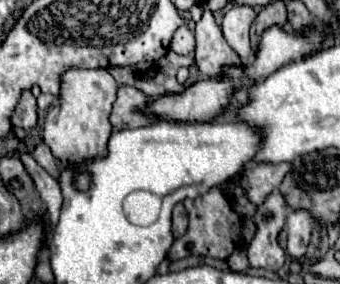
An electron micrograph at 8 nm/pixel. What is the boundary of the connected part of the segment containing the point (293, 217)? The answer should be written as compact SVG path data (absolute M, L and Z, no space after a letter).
M293 210L287 218L287 248L285 252L293 260L301 260L307 252L307 244L311 240L313 220L307 210Z

